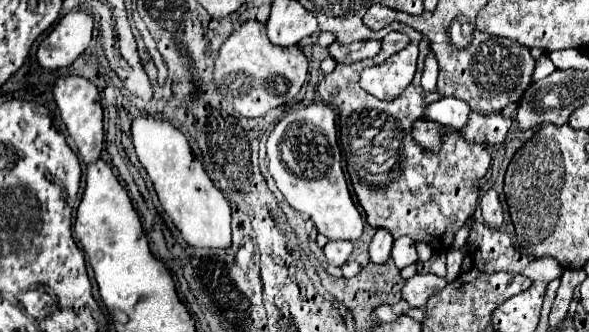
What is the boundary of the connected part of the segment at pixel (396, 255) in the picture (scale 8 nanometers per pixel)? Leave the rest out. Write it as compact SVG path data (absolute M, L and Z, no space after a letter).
M399 237L399 239L395 239L393 249L391 249L391 257L393 257L393 261L395 261L395 265L397 265L399 269L415 263L415 261L417 261L415 243L413 243L409 237Z

